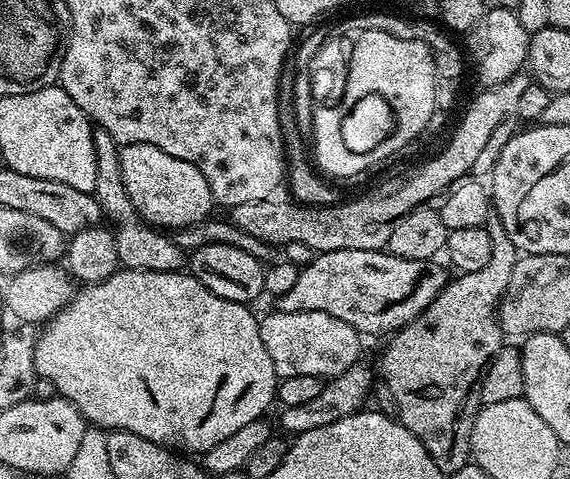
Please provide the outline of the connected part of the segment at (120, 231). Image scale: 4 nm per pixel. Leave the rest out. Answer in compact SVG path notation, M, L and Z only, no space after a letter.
M97 128L93 131L93 143L97 164L95 166L95 188L92 195L101 205L102 213L111 218L117 225L115 230L115 248L119 252L121 266L126 270L150 270L167 272L181 270L186 265L187 254L173 242L166 231L149 225L138 214L131 196L127 196L127 187L123 185L123 168L119 168L121 147L106 130Z

